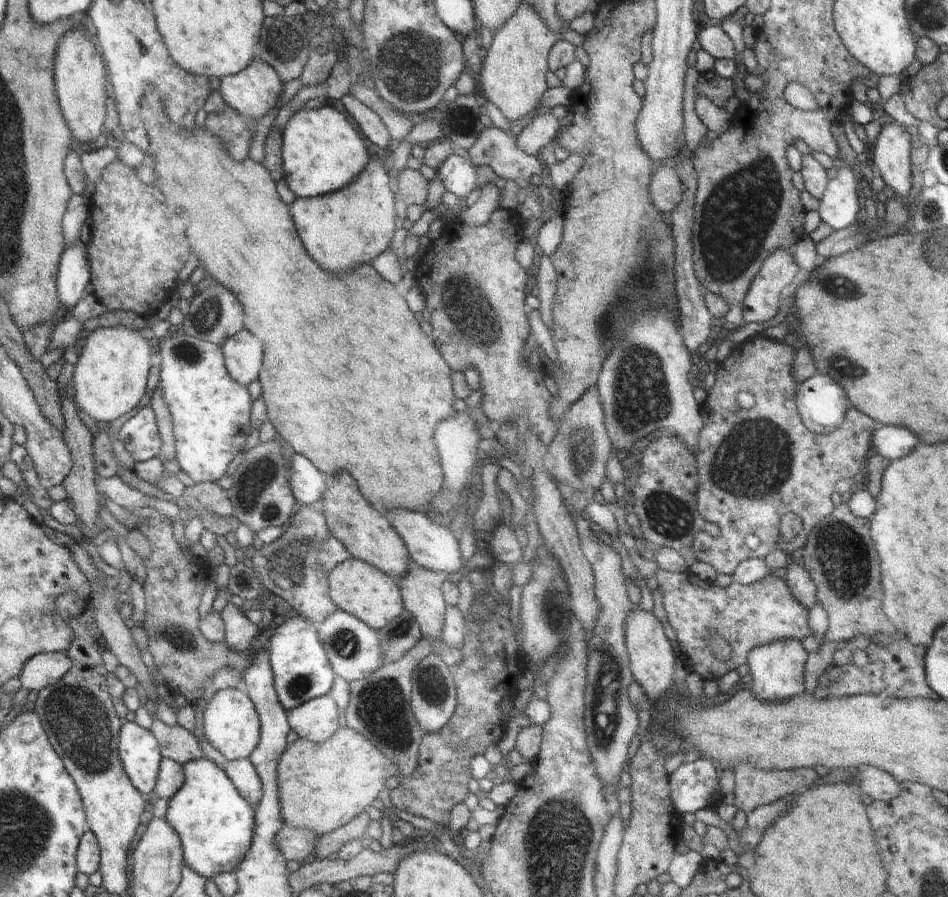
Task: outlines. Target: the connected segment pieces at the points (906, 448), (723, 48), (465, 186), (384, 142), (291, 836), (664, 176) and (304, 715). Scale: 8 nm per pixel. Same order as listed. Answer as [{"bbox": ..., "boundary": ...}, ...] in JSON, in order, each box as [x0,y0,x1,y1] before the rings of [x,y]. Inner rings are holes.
[{"bbox":[874,426,916,460],"boundary":[[[882,426],[874,434],[874,444],[876,454],[896,460],[906,456],[916,446],[916,436],[906,428]]]},{"bbox":[697,25,737,59],"boundary":[[[711,25],[699,28],[697,47],[702,48],[714,59],[730,59],[737,57],[734,43],[730,39],[728,30],[721,25]]]},{"bbox":[437,150,476,198],"boundary":[[[455,150],[439,165],[437,176],[447,191],[458,198],[466,197],[475,188],[476,171],[465,153]]]},{"bbox":[341,93,391,148],"boundary":[[[350,93],[344,95],[341,100],[342,104],[344,104],[343,108],[345,108],[348,114],[352,115],[353,120],[360,126],[360,130],[364,131],[368,140],[371,140],[380,148],[389,146],[391,138],[389,137],[388,129],[382,122],[382,119],[371,108],[362,104]]]},{"bbox":[278,826,318,862],"boundary":[[[282,826],[278,834],[278,846],[287,861],[304,862],[313,857],[318,836],[310,829]]]},{"bbox":[650,163,683,213],"boundary":[[[669,163],[656,165],[650,182],[650,196],[664,213],[674,212],[683,198],[683,184]]]},{"bbox":[288,694,339,743],"boundary":[[[329,694],[288,711],[291,727],[302,739],[323,743],[338,730],[339,708]]]}]

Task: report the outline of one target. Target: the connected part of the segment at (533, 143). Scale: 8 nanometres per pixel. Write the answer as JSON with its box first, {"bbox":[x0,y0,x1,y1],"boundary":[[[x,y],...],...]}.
{"bbox":[515,112,560,157],"boundary":[[[550,112],[538,113],[515,139],[520,150],[530,156],[539,157],[540,149],[549,142],[555,143],[560,131],[557,118]]]}

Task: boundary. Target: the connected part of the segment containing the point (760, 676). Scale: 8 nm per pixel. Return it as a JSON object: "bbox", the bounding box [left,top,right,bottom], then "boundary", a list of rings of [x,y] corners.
{"bbox":[747,639,807,701],"boundary":[[[798,639],[772,641],[771,644],[760,645],[752,649],[747,663],[752,676],[752,692],[765,701],[786,701],[804,694],[804,662],[807,662],[806,650]]]}

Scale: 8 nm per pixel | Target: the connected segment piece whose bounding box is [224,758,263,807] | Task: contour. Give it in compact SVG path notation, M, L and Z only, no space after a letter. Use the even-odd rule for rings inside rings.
M230 759L224 762L224 771L235 783L239 793L251 804L256 807L262 798L262 785L260 777L248 759Z

